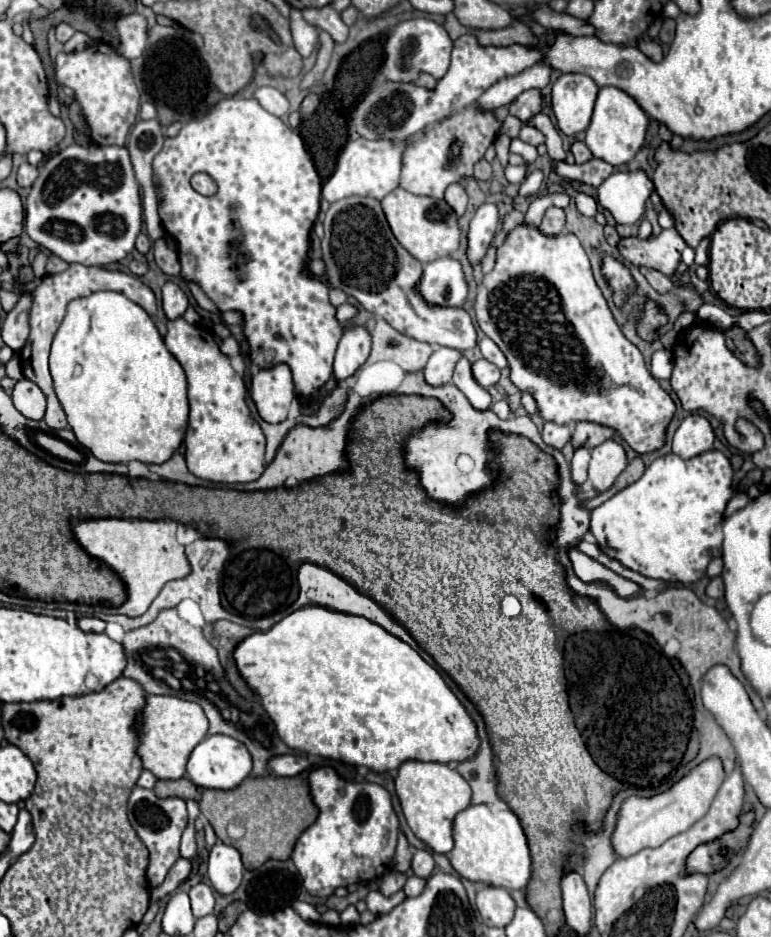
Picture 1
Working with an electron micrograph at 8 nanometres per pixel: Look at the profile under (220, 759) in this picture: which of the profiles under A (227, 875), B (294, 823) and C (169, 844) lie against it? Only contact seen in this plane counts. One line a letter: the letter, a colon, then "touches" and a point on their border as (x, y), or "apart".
A: apart
B: touches (213, 788)
C: apart

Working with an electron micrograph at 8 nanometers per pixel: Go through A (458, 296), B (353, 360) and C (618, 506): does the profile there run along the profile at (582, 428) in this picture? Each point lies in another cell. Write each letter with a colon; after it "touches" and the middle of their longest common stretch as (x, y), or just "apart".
A: apart
B: apart
C: apart

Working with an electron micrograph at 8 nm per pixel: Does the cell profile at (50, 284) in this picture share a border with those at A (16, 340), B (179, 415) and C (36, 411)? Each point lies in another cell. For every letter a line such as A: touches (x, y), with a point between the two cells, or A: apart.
A: touches (29, 309)
B: touches (58, 328)
C: touches (42, 393)

